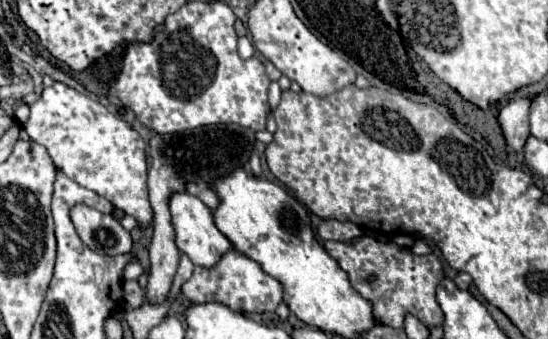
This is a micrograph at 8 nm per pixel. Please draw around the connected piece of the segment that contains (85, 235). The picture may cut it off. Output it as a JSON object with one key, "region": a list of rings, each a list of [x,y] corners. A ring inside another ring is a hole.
{"region":[[[75,204],[71,208],[71,220],[79,238],[93,252],[117,256],[131,250],[131,234],[113,216],[105,216],[85,204]]]}

